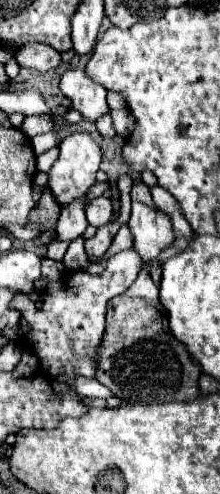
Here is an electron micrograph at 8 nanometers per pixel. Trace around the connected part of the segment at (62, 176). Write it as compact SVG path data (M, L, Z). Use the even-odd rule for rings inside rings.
M73 132L59 144L59 148L61 148L61 154L49 170L49 188L55 194L57 202L65 206L75 198L85 196L87 190L95 184L95 174L101 162L101 148L95 142L95 136L91 132Z

